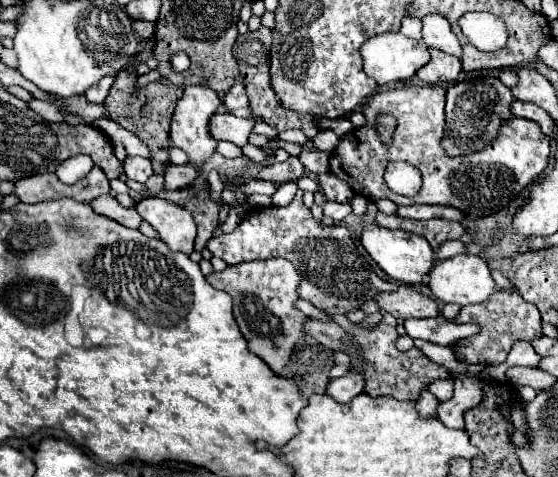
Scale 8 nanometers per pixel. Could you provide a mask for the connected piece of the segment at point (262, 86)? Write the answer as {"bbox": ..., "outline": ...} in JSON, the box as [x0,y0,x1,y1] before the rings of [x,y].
{"bbox":[232,26,318,138],"outline":[[[260,26],[256,32],[246,32],[246,34],[240,34],[236,38],[236,48],[232,48],[232,54],[236,56],[236,62],[238,62],[238,68],[240,68],[240,76],[242,76],[242,82],[244,86],[248,88],[248,100],[250,100],[250,110],[260,116],[268,126],[276,128],[278,132],[280,130],[290,130],[290,128],[296,128],[296,130],[302,130],[306,134],[306,138],[314,138],[318,134],[318,128],[312,120],[310,114],[294,114],[294,112],[288,112],[286,108],[280,106],[278,98],[274,96],[272,92],[272,86],[270,86],[270,44],[272,44],[272,32],[264,26]]]}

